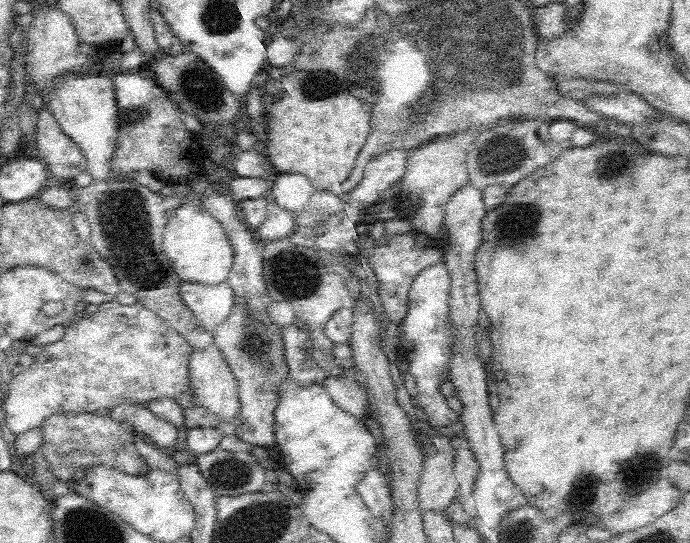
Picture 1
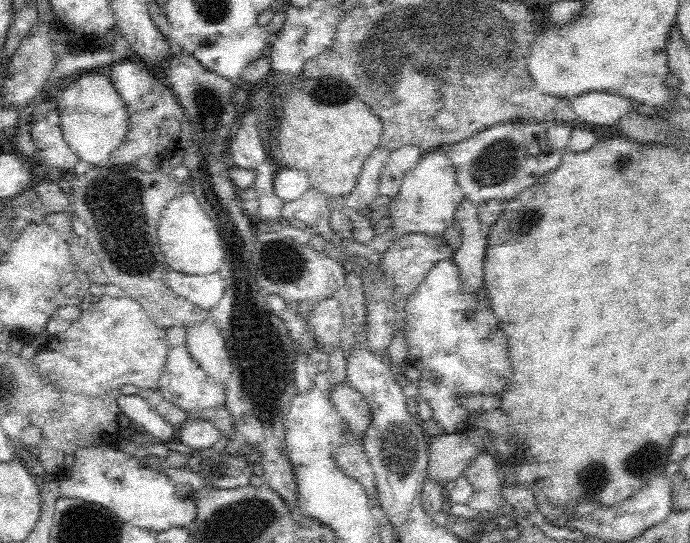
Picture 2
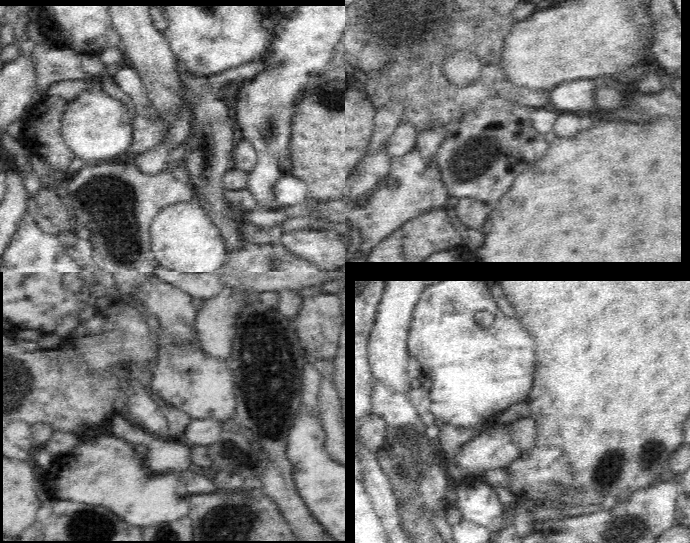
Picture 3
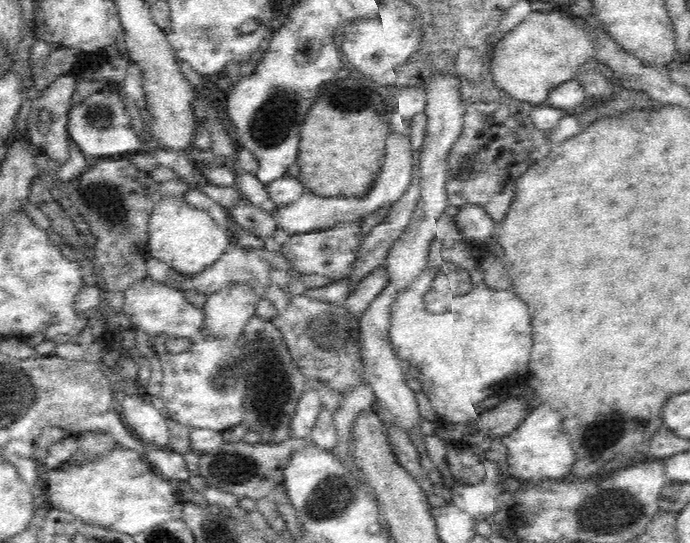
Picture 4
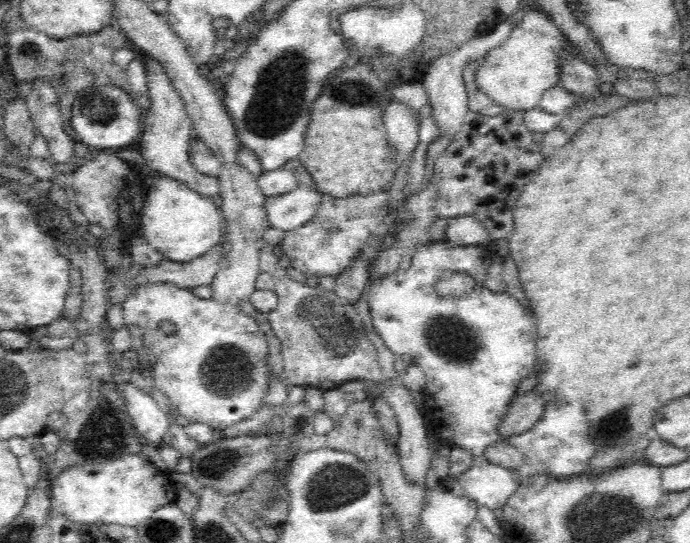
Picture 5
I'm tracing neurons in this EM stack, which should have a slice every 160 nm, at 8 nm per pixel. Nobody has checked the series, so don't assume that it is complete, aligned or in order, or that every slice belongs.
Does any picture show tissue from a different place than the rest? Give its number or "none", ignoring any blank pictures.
none

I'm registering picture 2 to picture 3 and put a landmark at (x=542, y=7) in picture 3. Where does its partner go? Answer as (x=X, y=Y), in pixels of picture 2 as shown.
(x=551, y=17)

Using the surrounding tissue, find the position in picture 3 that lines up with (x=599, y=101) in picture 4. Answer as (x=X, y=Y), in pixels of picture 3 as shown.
(x=591, y=98)

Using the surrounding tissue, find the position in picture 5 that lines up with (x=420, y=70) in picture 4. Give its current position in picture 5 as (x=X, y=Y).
(x=421, y=77)

